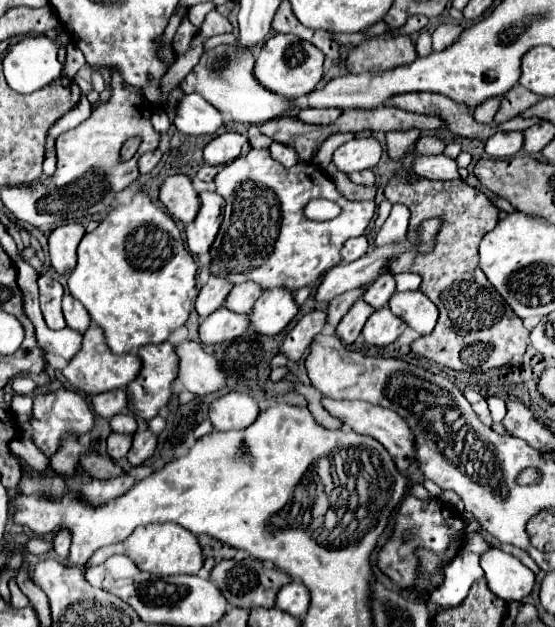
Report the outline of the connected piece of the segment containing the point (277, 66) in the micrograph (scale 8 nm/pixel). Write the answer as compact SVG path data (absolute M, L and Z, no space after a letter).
M275 34L263 44L261 54L257 56L255 70L253 70L255 80L267 90L285 96L289 100L295 100L309 94L319 84L323 76L323 58L325 58L323 52L313 44L291 34Z

